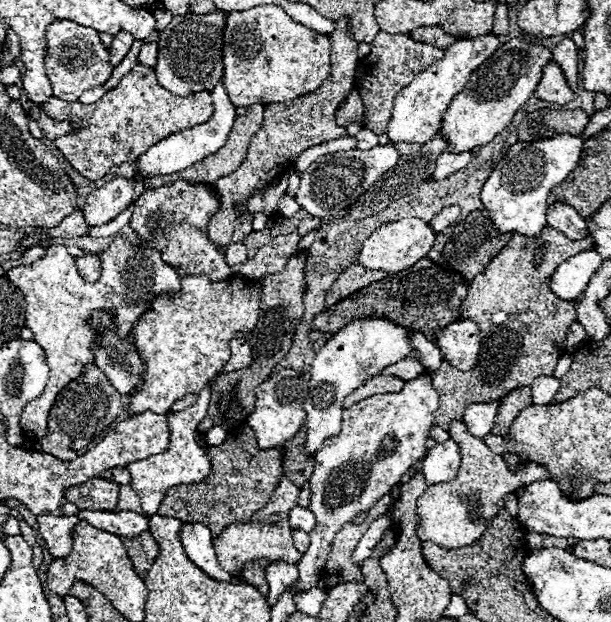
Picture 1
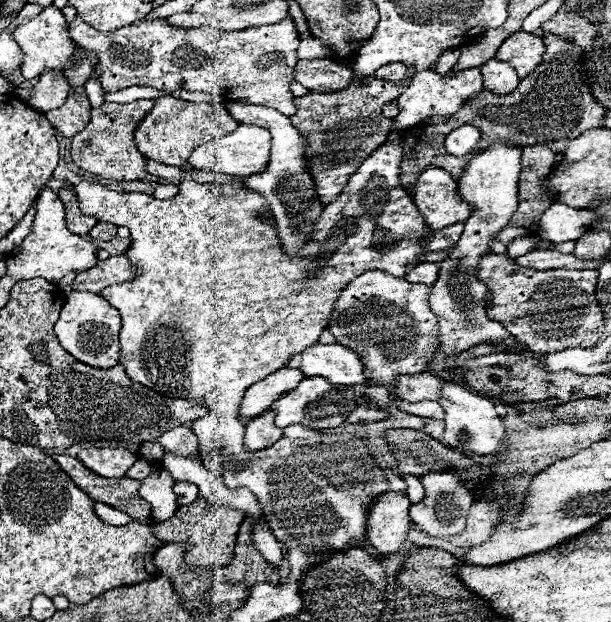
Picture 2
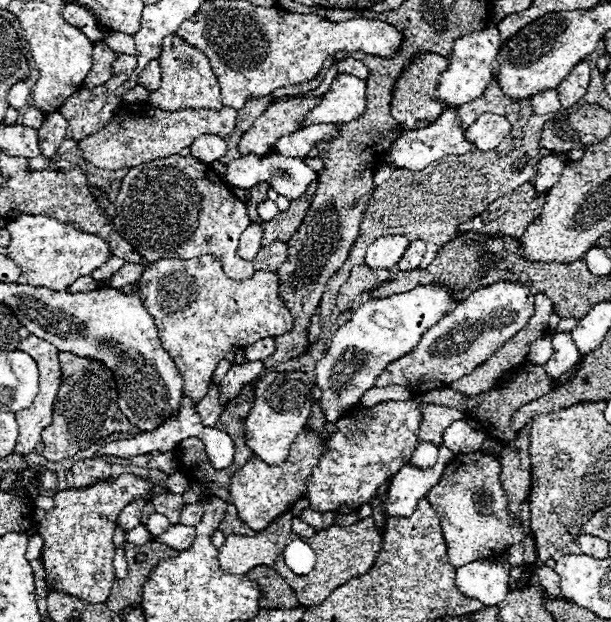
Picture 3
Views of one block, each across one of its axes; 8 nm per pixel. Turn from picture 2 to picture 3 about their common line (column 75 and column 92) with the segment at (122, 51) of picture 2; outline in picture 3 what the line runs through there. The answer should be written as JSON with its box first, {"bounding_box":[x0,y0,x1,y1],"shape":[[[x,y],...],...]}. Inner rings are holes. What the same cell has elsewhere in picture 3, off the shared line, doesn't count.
{"bounding_box":[62,4,100,42],"shape":[[[66,4],[62,8],[62,18],[68,22],[68,24],[74,24],[78,26],[80,30],[84,30],[86,34],[94,32],[94,38],[90,38],[92,42],[100,42],[100,30],[98,30],[98,24],[94,22],[94,18],[80,6],[74,6],[74,4]]]}

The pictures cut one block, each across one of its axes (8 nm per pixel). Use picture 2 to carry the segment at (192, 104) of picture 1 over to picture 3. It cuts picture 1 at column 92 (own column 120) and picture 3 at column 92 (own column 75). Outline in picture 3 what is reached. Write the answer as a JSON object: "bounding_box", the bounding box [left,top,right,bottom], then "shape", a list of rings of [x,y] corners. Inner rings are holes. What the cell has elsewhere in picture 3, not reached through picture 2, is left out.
{"bounding_box":[78,102,236,170],"shape":[[[146,102],[132,106],[124,104],[124,108],[116,112],[116,116],[106,128],[78,142],[78,146],[84,152],[84,160],[98,168],[108,168],[108,170],[132,168],[154,158],[178,154],[182,148],[190,146],[202,134],[216,134],[224,138],[230,132],[234,132],[234,120],[236,120],[236,110],[228,106],[224,106],[222,110],[182,110],[170,114],[152,108]]]}

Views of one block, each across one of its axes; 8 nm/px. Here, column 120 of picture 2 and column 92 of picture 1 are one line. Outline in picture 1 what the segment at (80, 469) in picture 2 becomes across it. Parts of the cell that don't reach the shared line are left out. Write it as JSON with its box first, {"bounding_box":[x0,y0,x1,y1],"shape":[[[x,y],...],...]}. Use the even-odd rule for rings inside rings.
{"bounding_box":[64,478,118,510],"shape":[[[90,478],[80,486],[64,490],[64,500],[76,504],[80,510],[116,510],[118,484],[104,478]]]}

